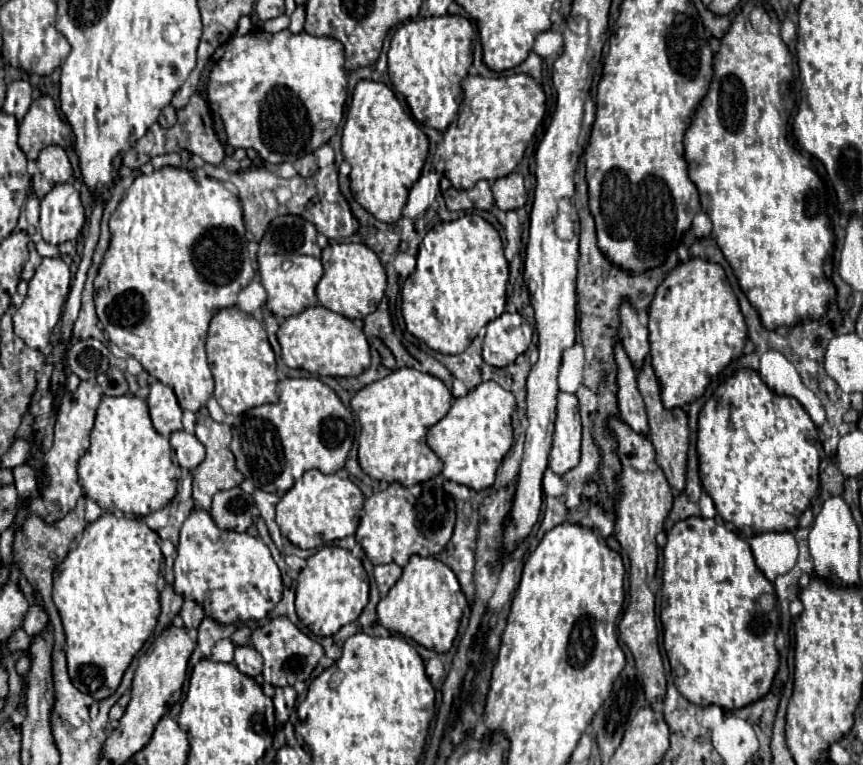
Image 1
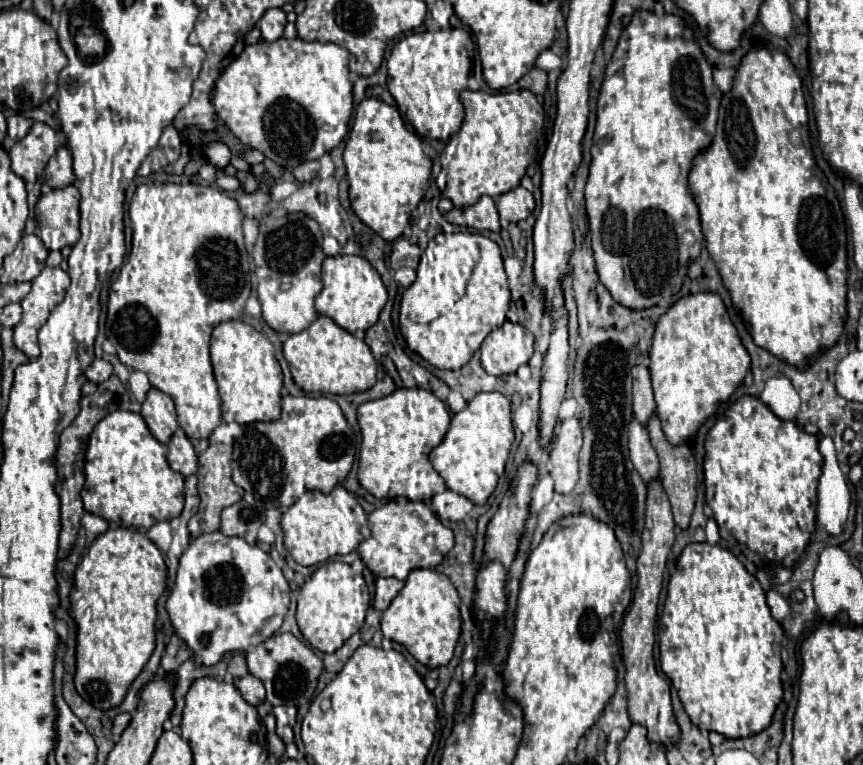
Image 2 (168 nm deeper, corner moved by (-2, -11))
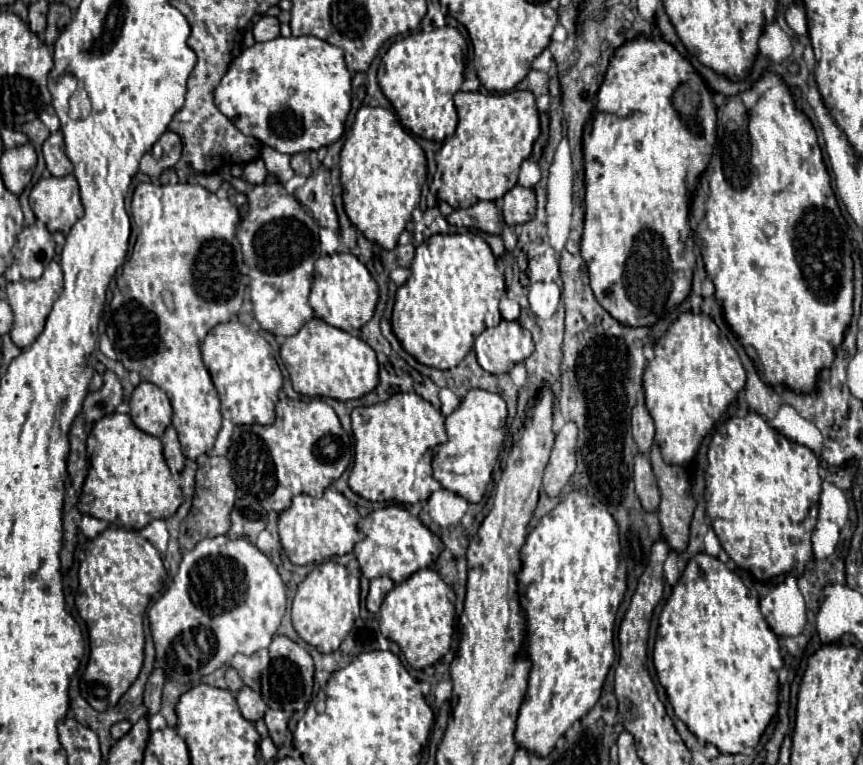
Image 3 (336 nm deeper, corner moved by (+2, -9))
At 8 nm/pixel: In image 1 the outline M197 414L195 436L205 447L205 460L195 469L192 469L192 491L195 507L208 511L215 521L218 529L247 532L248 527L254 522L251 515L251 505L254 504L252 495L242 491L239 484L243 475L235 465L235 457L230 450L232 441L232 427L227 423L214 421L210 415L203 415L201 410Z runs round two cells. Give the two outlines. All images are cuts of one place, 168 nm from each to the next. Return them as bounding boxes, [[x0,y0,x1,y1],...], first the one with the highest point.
[[192,410,243,511],[208,486,254,533]]

